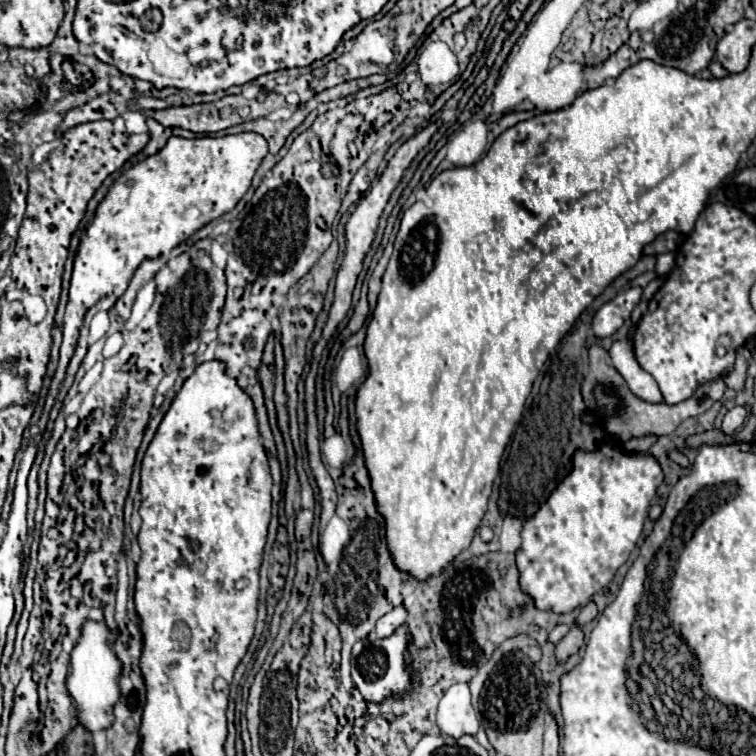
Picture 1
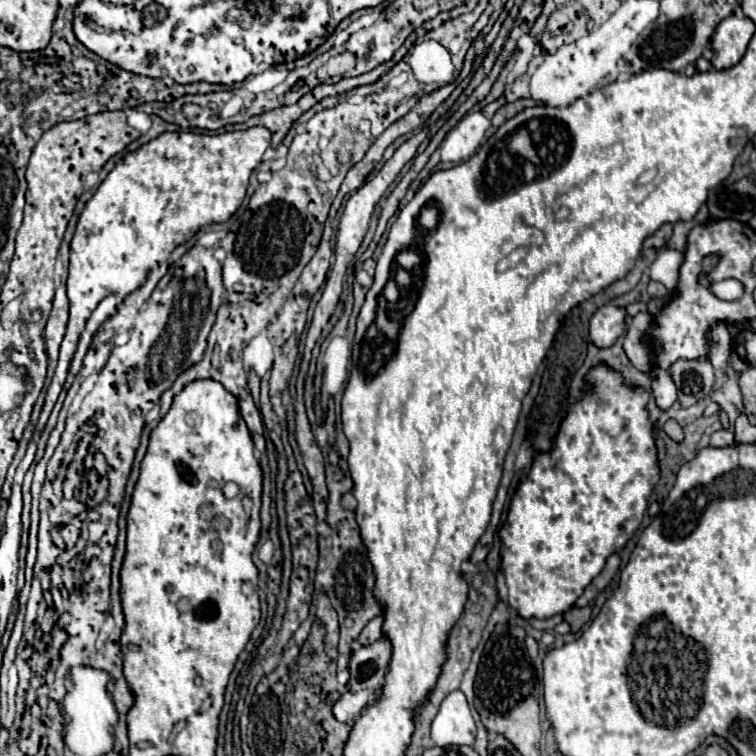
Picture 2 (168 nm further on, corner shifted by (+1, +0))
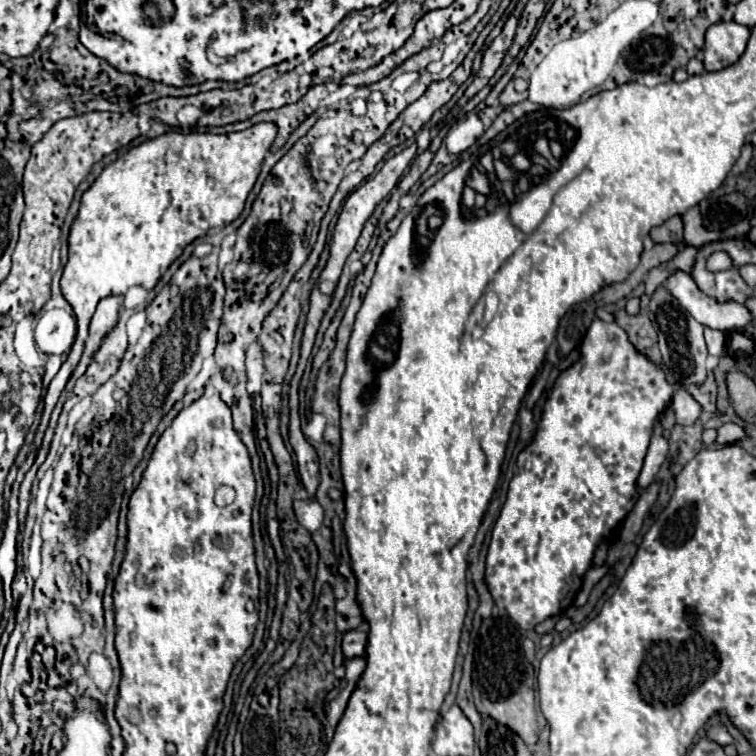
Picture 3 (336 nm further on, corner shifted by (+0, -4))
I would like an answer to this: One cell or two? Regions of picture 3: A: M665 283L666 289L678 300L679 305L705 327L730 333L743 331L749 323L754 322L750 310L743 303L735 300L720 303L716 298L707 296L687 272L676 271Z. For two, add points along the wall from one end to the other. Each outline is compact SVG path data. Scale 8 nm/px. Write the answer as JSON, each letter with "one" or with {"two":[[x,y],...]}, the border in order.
{"A":"one"}

